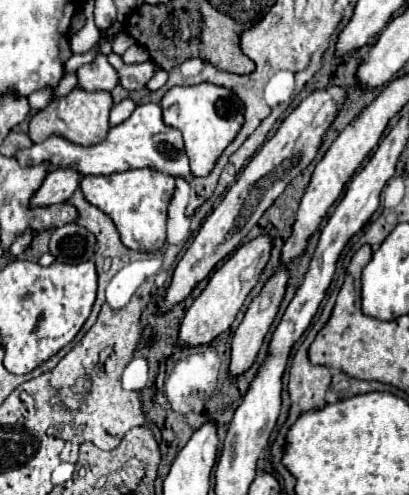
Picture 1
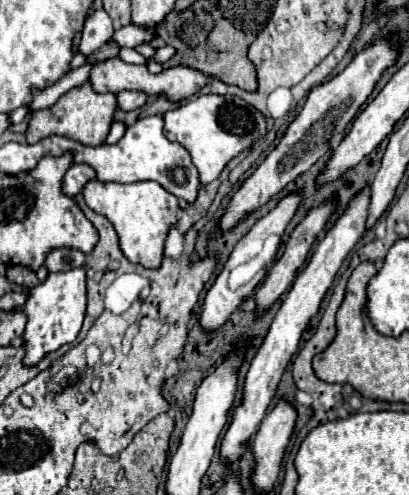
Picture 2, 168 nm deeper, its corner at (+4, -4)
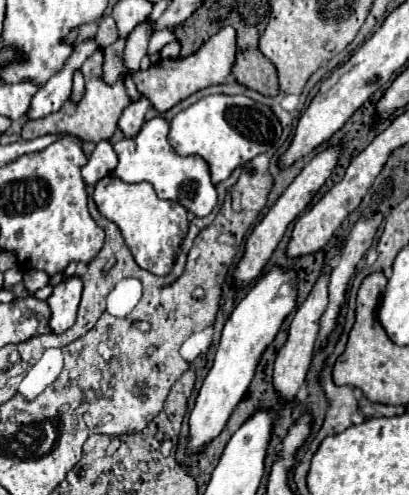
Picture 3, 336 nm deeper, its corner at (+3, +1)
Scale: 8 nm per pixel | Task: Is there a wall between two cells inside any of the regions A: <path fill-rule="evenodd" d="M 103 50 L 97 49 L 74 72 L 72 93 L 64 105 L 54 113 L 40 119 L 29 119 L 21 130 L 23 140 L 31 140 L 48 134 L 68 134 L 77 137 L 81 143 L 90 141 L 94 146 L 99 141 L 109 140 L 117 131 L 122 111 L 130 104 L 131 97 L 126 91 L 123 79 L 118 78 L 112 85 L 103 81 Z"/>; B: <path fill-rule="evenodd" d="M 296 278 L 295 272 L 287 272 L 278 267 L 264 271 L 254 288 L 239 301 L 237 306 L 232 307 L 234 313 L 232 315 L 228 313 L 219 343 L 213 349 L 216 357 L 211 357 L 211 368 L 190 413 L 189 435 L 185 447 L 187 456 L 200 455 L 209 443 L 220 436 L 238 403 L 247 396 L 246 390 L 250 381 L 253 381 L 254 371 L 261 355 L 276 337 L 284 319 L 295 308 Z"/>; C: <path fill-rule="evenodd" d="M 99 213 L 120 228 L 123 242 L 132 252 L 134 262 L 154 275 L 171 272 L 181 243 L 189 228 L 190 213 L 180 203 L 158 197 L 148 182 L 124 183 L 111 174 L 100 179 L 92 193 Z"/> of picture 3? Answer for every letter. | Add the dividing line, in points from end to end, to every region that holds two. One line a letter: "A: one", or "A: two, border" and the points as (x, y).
A: two, border (80, 69), (84, 80), (82, 94), (77, 100), (69, 98)
B: one
C: one

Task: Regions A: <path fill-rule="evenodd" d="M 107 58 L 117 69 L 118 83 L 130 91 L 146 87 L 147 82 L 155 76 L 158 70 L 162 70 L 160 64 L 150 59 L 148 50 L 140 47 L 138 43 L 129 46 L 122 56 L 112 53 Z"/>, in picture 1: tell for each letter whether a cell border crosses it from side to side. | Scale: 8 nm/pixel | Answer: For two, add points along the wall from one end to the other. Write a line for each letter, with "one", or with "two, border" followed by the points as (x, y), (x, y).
A: two, border (122, 56), (122, 61), (127, 64), (150, 59)

